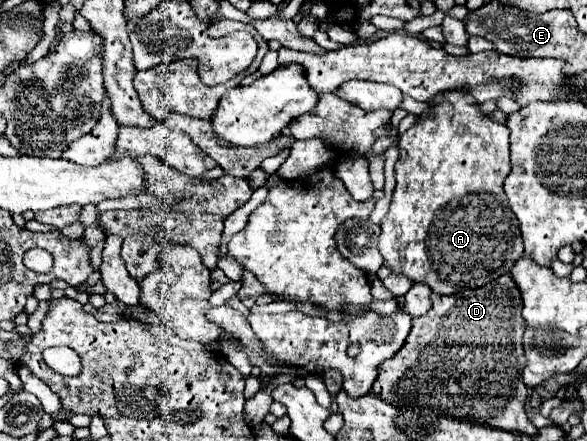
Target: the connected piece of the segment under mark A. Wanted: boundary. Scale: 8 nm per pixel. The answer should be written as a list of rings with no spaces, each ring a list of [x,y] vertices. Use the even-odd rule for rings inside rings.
[[[466,89],[440,93],[432,97],[430,111],[400,135],[400,157],[396,161],[396,189],[390,211],[382,221],[378,249],[384,265],[394,275],[406,275],[412,283],[426,283],[438,295],[460,293],[482,287],[504,273],[510,273],[514,261],[522,257],[524,245],[502,183],[510,175],[508,127],[480,113],[478,103]]]

